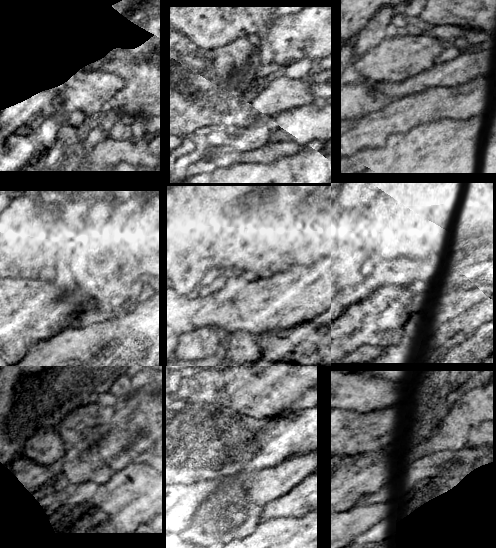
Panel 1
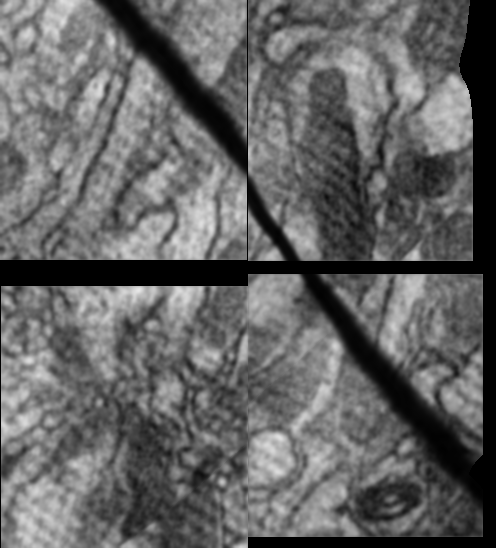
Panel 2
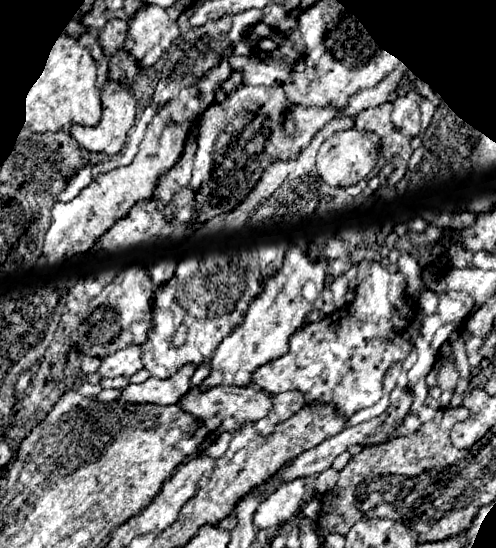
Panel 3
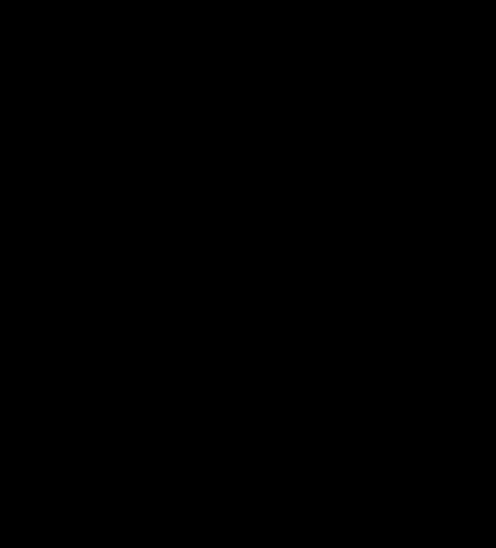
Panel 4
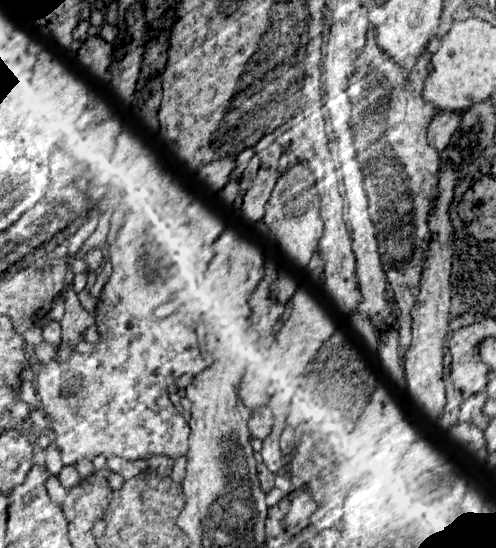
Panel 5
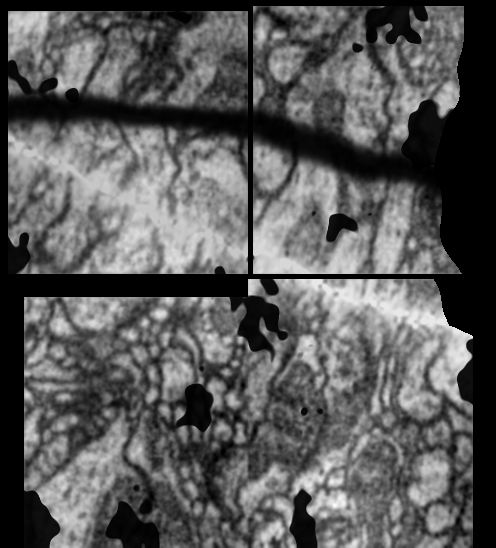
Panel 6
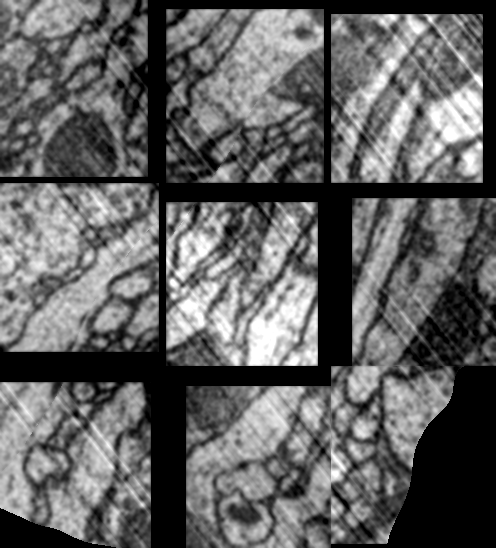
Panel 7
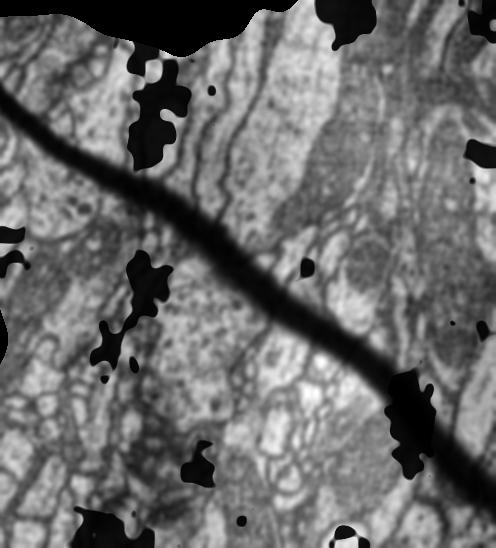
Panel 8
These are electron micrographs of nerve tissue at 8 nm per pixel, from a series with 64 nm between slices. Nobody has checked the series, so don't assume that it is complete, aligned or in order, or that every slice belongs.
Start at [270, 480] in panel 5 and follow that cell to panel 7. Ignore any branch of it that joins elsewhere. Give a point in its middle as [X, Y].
[83, 389]

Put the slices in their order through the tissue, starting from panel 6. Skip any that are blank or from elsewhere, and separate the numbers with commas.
6, 2, 3, 8, 1, 5, 7

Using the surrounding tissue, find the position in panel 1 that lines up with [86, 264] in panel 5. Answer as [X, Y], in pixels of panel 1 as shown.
[205, 145]

